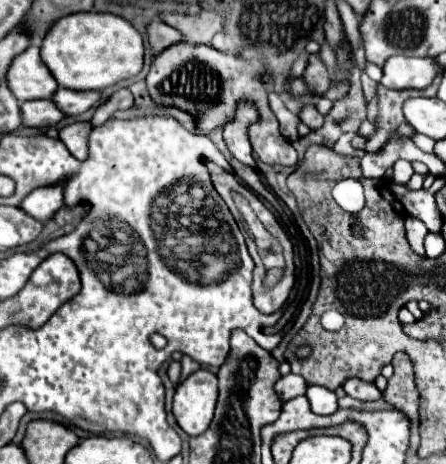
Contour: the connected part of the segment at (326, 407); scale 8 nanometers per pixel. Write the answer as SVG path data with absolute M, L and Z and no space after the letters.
M312 385L312 387L308 387L306 397L310 401L310 409L320 415L332 415L339 408L336 395L332 391L328 391L326 387Z

